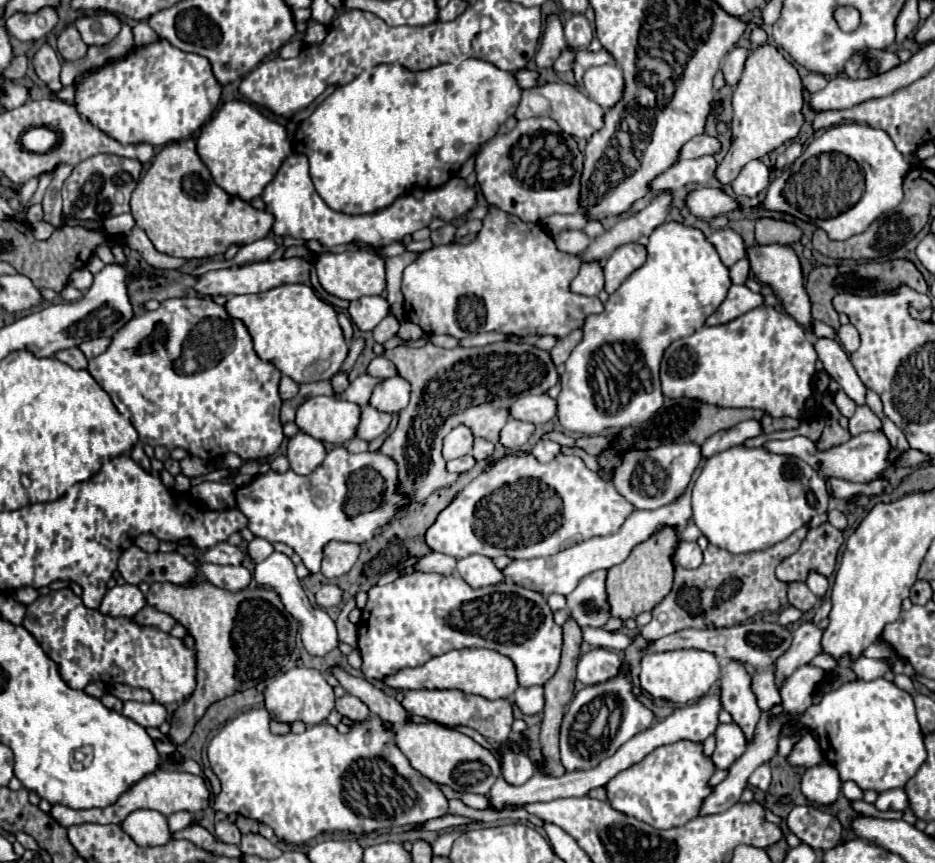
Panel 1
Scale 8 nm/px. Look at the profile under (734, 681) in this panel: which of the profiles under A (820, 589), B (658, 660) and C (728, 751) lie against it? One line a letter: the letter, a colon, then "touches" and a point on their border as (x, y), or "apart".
A: apart
B: touches (719, 673)
C: touches (741, 730)

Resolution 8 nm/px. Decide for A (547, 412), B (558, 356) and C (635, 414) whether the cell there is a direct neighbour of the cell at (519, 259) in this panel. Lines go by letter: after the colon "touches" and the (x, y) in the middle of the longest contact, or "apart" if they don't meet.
A: apart
B: touches (569, 333)
C: touches (592, 315)

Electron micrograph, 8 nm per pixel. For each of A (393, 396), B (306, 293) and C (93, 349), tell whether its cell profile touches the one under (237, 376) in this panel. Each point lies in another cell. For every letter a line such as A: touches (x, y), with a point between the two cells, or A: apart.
A: apart
B: touches (252, 341)
C: touches (104, 351)

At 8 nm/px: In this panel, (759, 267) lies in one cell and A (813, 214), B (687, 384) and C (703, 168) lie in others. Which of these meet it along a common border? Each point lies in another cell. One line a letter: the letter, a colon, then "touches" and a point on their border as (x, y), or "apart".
A: apart
B: touches (795, 320)
C: apart

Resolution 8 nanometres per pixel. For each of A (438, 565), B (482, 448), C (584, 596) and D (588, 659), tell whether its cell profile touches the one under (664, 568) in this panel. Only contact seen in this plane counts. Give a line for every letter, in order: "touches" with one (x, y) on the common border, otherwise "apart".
A: apart
B: apart
C: touches (606, 594)
D: apart

